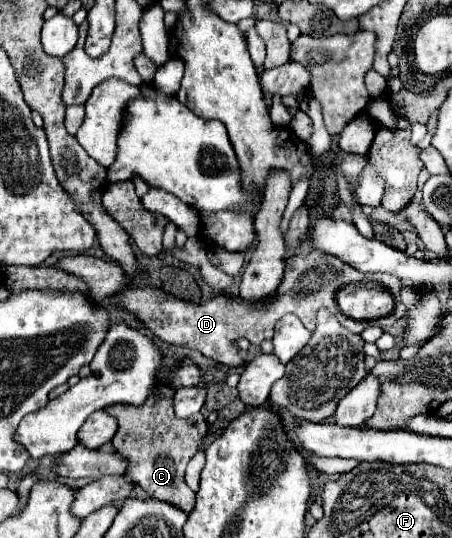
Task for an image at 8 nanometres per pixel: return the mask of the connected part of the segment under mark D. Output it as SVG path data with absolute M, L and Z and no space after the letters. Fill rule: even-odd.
M310 251L308 255L294 255L294 257L284 259L284 275L282 275L278 289L262 301L246 301L240 295L218 293L216 297L212 297L206 303L192 303L192 301L184 301L176 295L170 295L170 291L166 291L162 287L144 287L144 289L126 287L124 295L116 297L116 303L122 309L134 313L146 327L150 327L154 331L156 337L164 339L166 343L200 351L202 355L214 359L216 363L236 367L236 365L242 365L242 359L238 355L228 355L228 343L234 343L240 337L246 337L252 345L260 345L264 339L272 339L276 321L282 319L286 313L298 315L308 331L316 329L316 325L314 325L316 315L322 307L326 307L330 313L334 313L340 319L340 323L354 333L360 333L362 329L366 329L368 323L378 323L378 327L392 325L394 321L398 321L406 315L406 307L398 299L400 287L402 287L402 281L398 281L398 277L392 277L388 273L377 273L366 277L330 255L324 255L320 251ZM365 280L382 283L394 295L396 309L390 315L386 315L382 319L374 319L374 321L356 321L356 319L350 319L338 311L338 305L334 303L334 295L338 293L338 287L342 287L342 283L358 283L358 281Z

